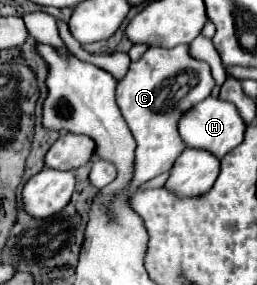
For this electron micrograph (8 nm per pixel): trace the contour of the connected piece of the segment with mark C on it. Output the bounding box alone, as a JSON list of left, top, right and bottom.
[116,45,214,195]

